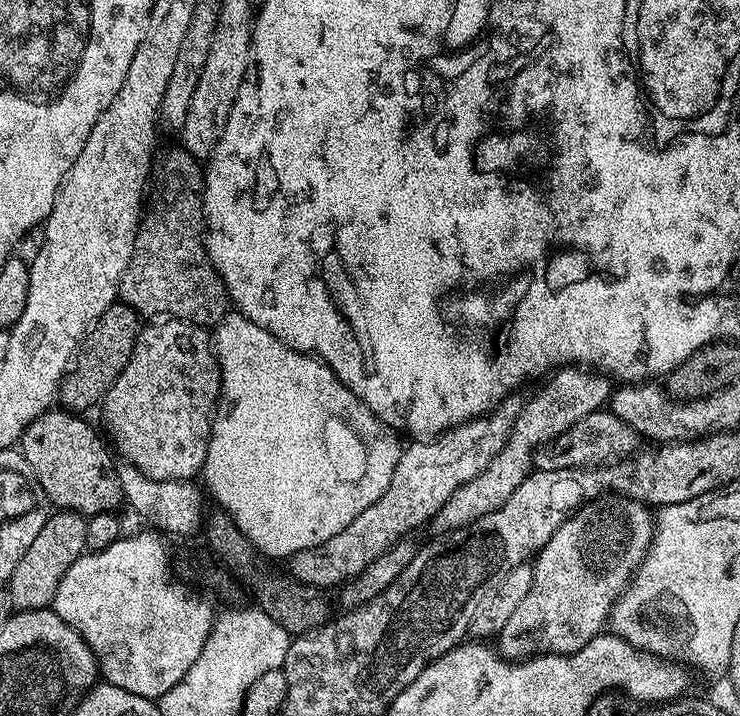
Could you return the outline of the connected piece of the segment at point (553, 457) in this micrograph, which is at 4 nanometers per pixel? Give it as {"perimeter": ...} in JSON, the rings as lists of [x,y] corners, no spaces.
{"perimeter":[[[601,410],[594,414],[586,414],[586,418],[574,422],[574,426],[570,426],[565,432],[558,434],[548,443],[539,445],[534,453],[534,464],[539,470],[599,468],[601,464],[610,464],[617,458],[627,458],[633,455],[641,447],[641,444],[642,437],[639,432],[636,432],[630,426],[626,426],[626,422],[622,422],[622,418],[618,418],[612,411]]]}

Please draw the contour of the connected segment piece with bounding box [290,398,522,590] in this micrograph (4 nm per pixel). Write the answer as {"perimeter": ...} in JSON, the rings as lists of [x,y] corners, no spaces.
{"perimeter":[[[505,398],[488,413],[477,420],[468,420],[448,432],[442,432],[431,438],[420,438],[401,451],[398,466],[394,466],[394,474],[390,478],[390,486],[362,514],[352,517],[350,526],[334,538],[326,538],[317,548],[302,550],[291,557],[291,575],[301,584],[307,584],[321,590],[339,589],[348,583],[378,554],[386,554],[390,546],[405,539],[414,528],[431,521],[442,506],[470,478],[482,474],[486,466],[490,466],[493,458],[506,446],[512,436],[512,428],[516,425],[516,417],[520,415],[521,401]]]}

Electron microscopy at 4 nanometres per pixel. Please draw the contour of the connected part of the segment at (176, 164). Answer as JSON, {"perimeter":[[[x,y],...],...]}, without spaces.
{"perimeter":[[[176,146],[161,162],[160,169],[157,172],[155,169],[154,184],[155,180],[157,188],[153,192],[151,189],[146,204],[147,215],[141,219],[140,229],[136,232],[134,254],[120,279],[119,299],[144,318],[175,318],[187,320],[190,324],[215,326],[229,312],[230,301],[224,279],[216,273],[212,259],[208,257],[201,161],[194,159],[184,147]]]}

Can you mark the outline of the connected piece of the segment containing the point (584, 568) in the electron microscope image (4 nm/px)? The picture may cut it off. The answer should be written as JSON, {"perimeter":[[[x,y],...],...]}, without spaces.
{"perimeter":[[[609,494],[573,512],[562,526],[556,528],[550,542],[546,542],[546,546],[535,557],[532,570],[534,582],[530,586],[530,594],[522,598],[518,610],[514,610],[510,622],[506,622],[498,637],[500,655],[519,662],[537,654],[561,657],[570,652],[582,652],[586,642],[605,631],[612,614],[612,605],[632,583],[632,575],[644,561],[654,533],[656,526],[653,509],[638,500],[631,500],[629,496]]]}

